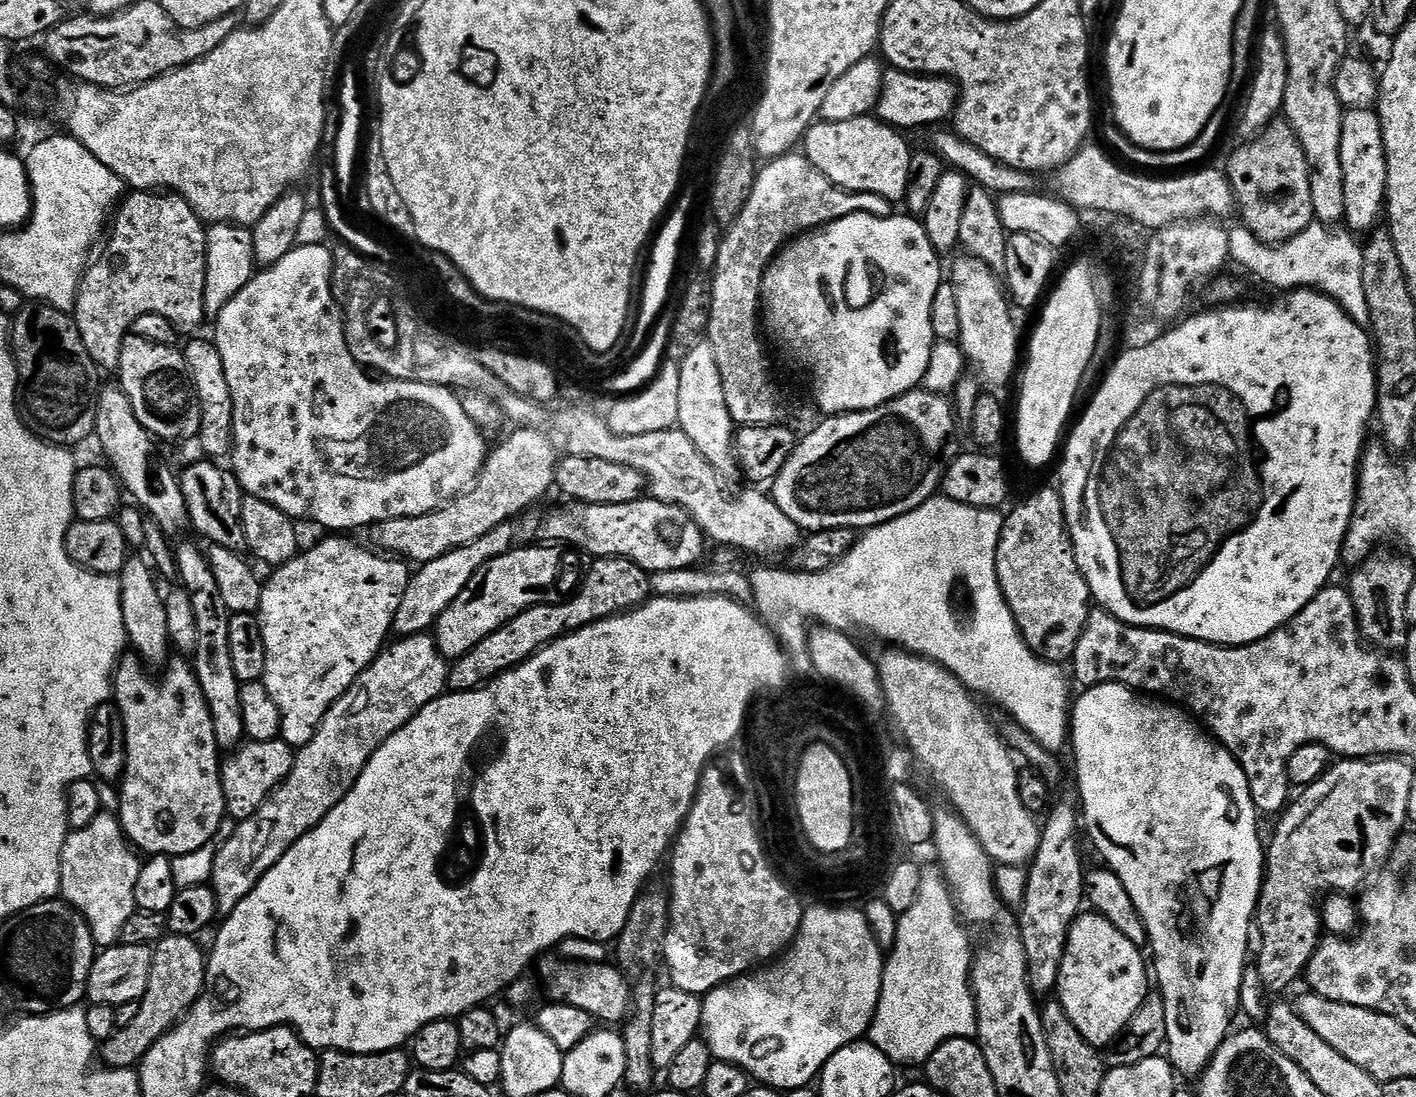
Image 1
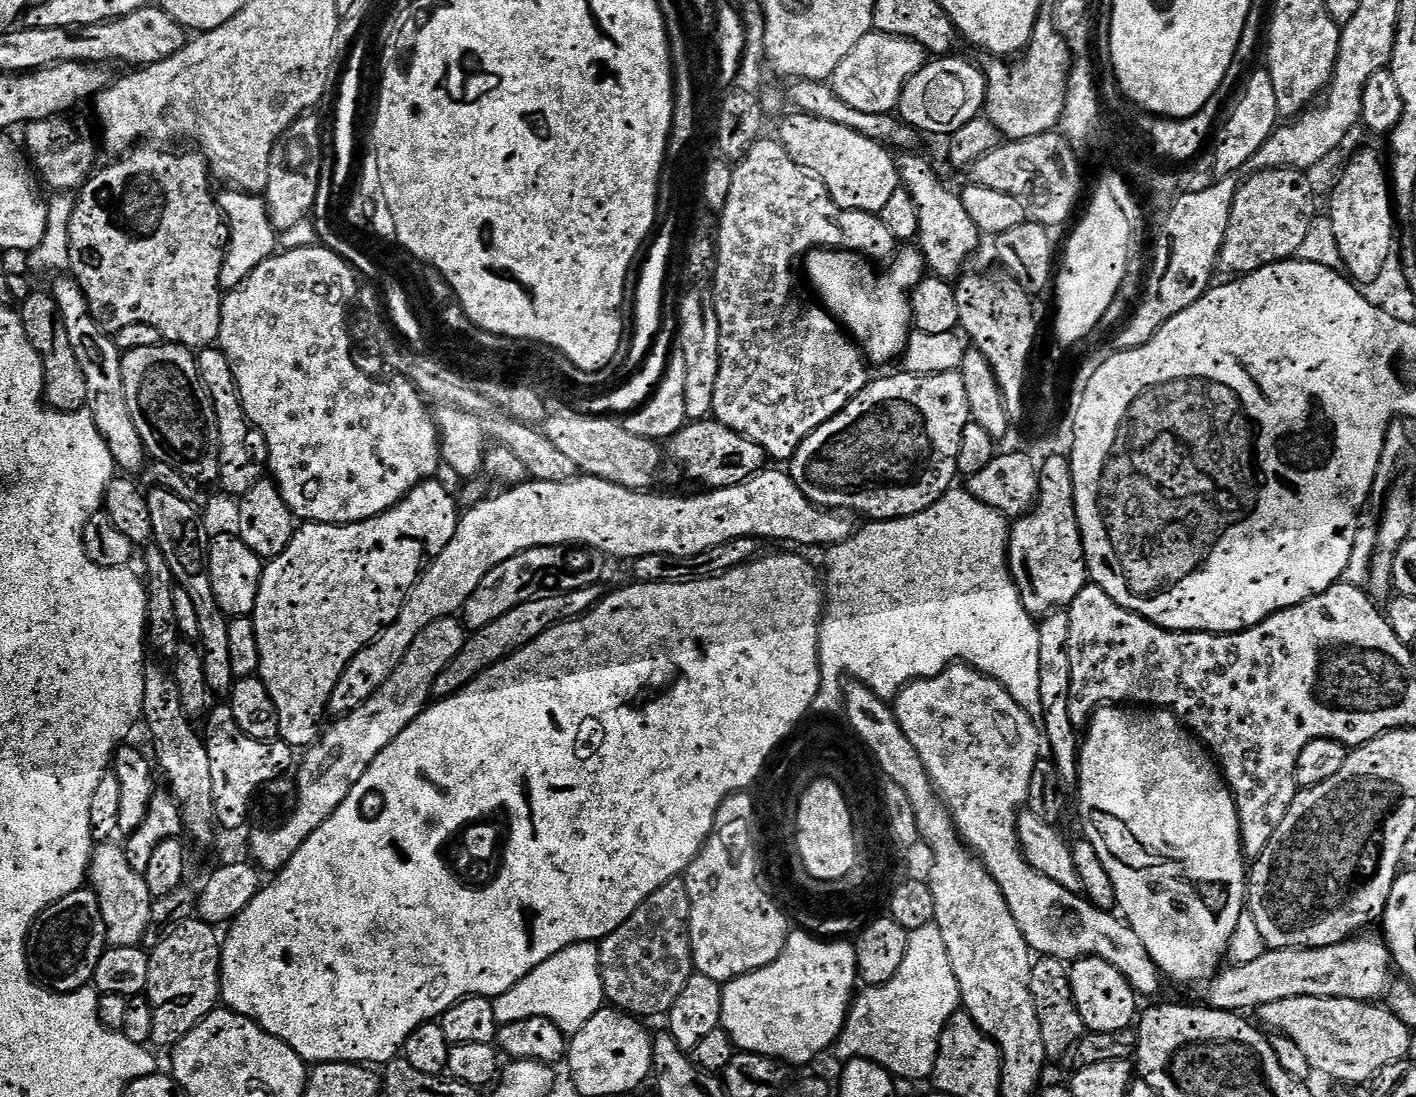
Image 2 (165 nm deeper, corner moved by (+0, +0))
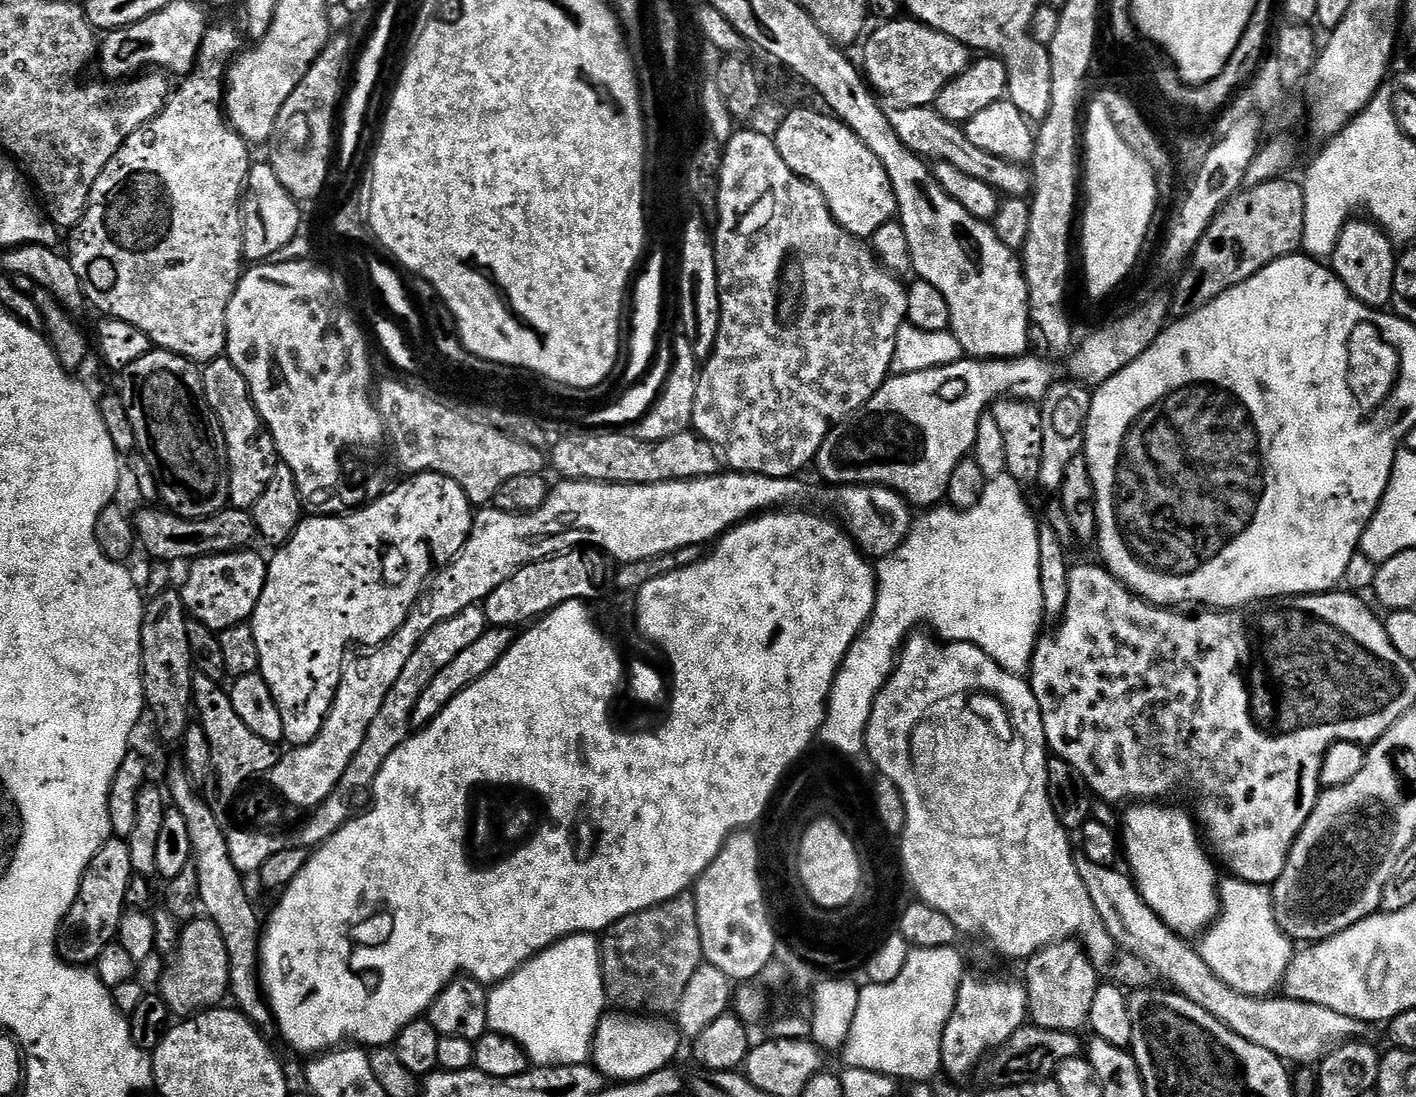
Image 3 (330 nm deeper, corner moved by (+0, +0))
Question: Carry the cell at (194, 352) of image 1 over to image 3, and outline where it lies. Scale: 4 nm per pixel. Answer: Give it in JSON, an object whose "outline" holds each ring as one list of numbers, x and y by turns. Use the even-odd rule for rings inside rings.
{"outline":[[227,355,207,361,203,365,202,375,206,402,210,410,214,410,226,438,230,474,229,505,250,510,266,490,270,477,274,474,274,466,278,463,274,438,269,434,264,419,254,406,250,386,246,386,246,378,242,378,242,370,238,370,238,366,234,366,234,362,228,359]]}

